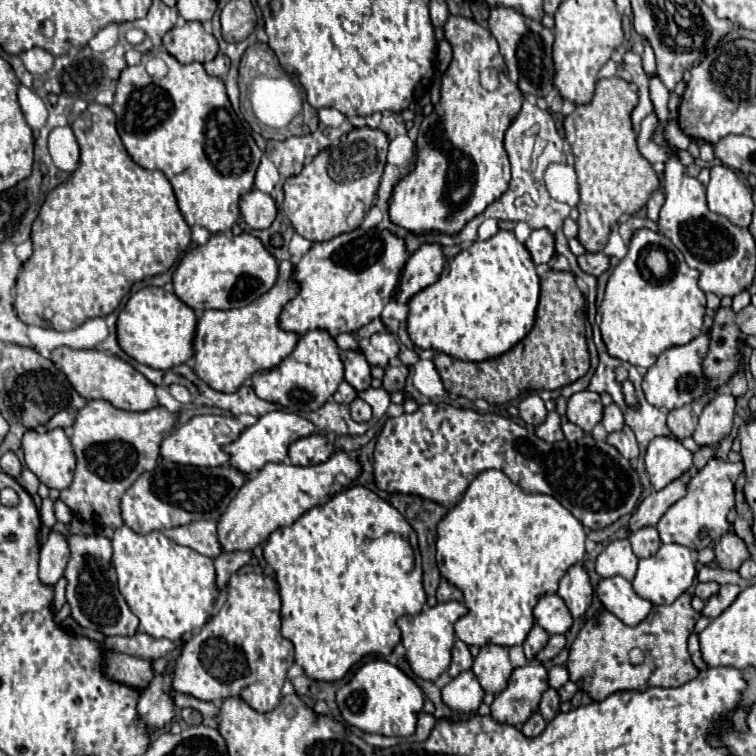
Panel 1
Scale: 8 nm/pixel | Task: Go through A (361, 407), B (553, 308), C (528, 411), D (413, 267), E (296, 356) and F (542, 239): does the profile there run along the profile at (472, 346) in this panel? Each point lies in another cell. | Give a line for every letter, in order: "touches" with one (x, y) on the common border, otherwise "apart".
A: apart
B: touches (506, 350)
C: apart
D: touches (428, 284)
E: apart
F: touches (530, 254)

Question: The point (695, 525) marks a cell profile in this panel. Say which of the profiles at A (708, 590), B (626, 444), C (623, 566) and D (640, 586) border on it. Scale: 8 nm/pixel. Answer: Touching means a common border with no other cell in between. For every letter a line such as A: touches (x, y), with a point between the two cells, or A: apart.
A: apart
B: apart
C: apart
D: touches (680, 544)

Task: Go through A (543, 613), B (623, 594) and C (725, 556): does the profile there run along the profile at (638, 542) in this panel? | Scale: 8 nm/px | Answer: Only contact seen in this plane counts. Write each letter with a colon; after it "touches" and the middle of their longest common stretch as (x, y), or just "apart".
A: apart
B: apart
C: apart

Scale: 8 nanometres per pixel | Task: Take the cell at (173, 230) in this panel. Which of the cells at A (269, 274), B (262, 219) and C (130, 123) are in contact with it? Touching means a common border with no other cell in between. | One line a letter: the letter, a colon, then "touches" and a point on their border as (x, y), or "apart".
A: touches (185, 251)
B: apart
C: touches (148, 168)

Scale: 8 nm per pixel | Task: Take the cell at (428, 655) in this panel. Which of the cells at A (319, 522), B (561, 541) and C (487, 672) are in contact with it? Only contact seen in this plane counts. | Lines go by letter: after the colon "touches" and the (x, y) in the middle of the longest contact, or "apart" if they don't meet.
A: touches (405, 615)
B: touches (459, 617)
C: apart

